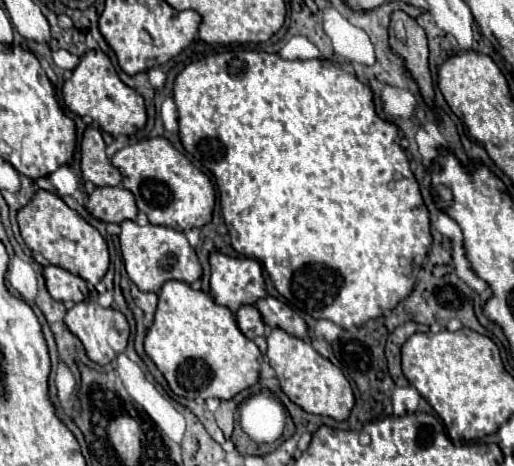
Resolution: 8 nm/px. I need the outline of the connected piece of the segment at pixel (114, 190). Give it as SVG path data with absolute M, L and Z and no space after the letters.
M98 186L88 196L86 210L102 222L136 220L138 208L134 204L134 196L130 190L122 186Z

